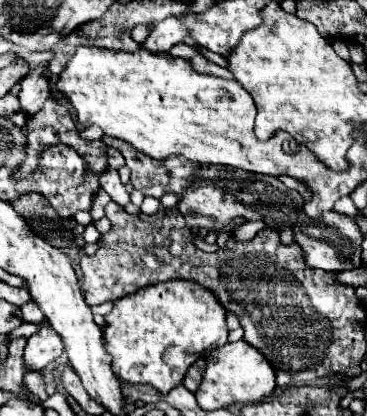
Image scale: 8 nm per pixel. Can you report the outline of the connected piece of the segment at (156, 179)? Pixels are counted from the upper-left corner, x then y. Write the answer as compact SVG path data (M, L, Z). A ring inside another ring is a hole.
M103 138L103 142L107 146L119 148L131 170L133 188L137 188L145 196L161 198L167 192L181 194L187 186L191 186L195 174L199 172L199 164L195 162L181 158L147 158L147 154L139 154L139 150L127 146L127 142L119 142L119 138Z

